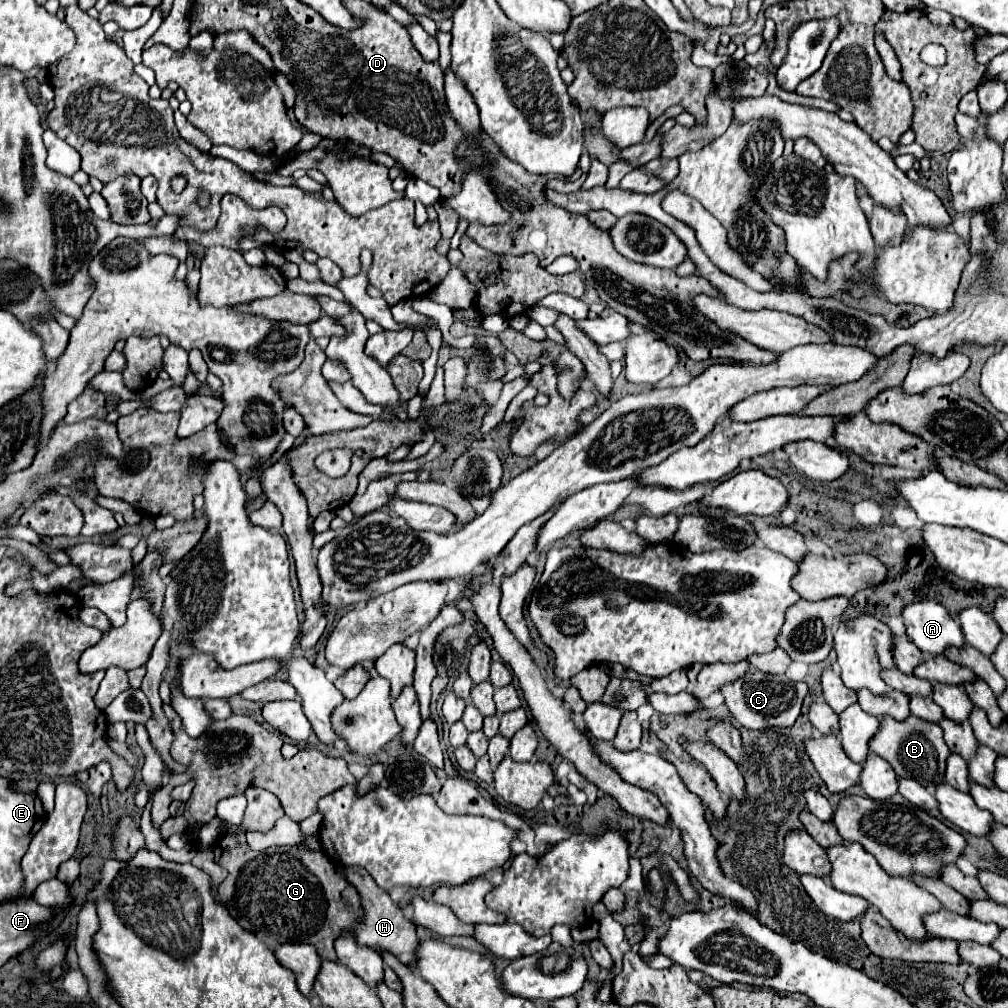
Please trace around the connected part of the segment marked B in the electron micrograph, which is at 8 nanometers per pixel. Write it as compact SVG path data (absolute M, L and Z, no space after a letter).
M884 715L880 719L880 729L878 733L868 741L870 751L886 759L896 775L904 775L908 779L916 779L920 785L924 785L930 793L934 793L936 785L944 781L944 771L946 771L946 759L950 755L948 745L944 743L940 725L918 719L910 715L906 721L896 721L890 715Z

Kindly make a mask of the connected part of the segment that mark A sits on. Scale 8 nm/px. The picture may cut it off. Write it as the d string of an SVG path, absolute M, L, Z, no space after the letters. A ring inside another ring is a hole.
M914 601L902 609L908 637L924 655L940 655L946 647L962 647L960 623L936 601Z

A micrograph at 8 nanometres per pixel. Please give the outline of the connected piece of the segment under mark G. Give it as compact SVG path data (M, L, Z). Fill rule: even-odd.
M238 827L238 831L222 833L220 839L214 841L212 851L216 855L216 863L228 871L228 877L218 887L220 901L228 909L228 913L238 921L240 927L254 933L266 945L276 947L280 943L310 943L316 947L322 959L336 961L334 939L342 931L352 931L354 923L358 923L362 915L358 891L344 879L342 873L336 871L336 865L322 851L304 851L298 847L272 847L266 851L252 851L246 845L246 827Z

